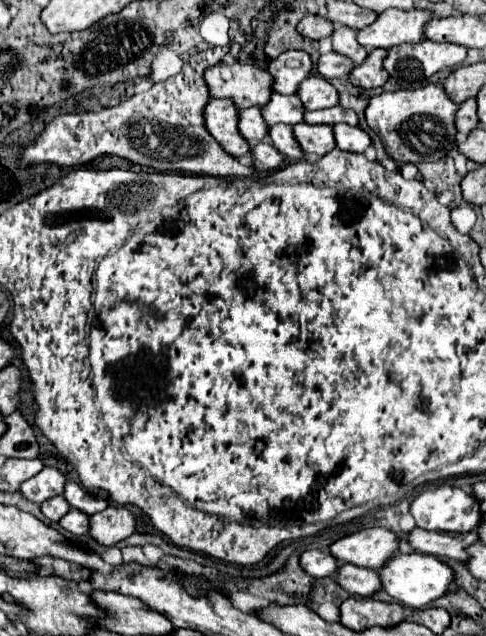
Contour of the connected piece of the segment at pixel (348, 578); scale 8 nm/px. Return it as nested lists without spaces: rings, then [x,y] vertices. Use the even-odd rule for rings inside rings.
[[[343,564],[339,568],[337,580],[349,594],[355,594],[355,596],[373,596],[375,592],[381,590],[379,574],[375,570],[359,568],[353,564]]]

